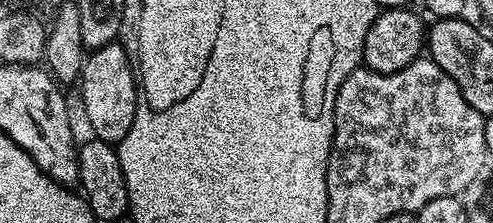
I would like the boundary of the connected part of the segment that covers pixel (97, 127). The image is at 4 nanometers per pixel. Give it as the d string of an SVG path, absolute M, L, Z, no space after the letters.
M114 42L92 51L83 61L83 74L77 89L83 97L81 103L90 125L96 131L95 139L104 140L106 144L118 146L129 134L135 117L135 104L138 98L131 59L127 57L122 43Z

